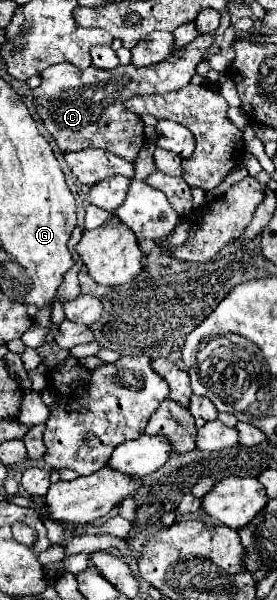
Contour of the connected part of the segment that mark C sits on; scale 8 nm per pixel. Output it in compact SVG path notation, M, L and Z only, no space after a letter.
M200 34L194 42L180 48L168 60L146 68L118 66L106 72L94 66L82 70L68 62L50 66L40 74L42 84L32 92L38 114L62 152L102 148L120 158L136 158L144 146L144 124L138 114L124 110L124 101L138 94L164 94L186 86L196 74L198 62L202 62L214 40L216 34Z

